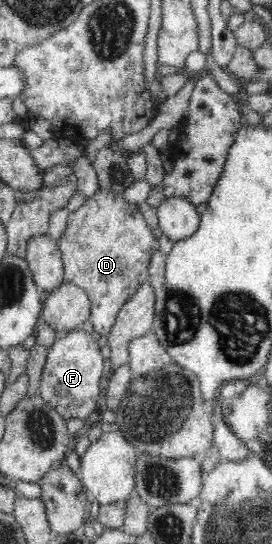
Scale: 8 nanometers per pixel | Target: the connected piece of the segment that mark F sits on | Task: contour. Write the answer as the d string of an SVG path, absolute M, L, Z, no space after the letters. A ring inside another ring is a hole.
M76 330L59 335L56 342L47 349L46 364L42 368L39 394L46 399L65 421L79 418L86 422L96 410L98 396L101 393L104 358L100 346L90 333Z

